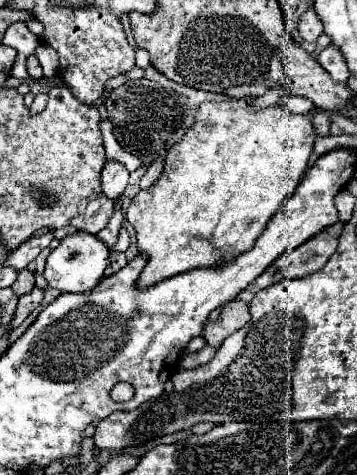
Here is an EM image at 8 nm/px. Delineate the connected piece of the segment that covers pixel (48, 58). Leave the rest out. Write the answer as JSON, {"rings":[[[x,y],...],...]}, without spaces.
{"rings":[[[41,42],[39,48],[35,48],[35,56],[37,56],[37,60],[39,60],[41,66],[43,66],[43,76],[51,78],[51,76],[57,74],[57,58],[59,58],[59,56],[57,56],[57,52],[55,52],[49,44]]]}

